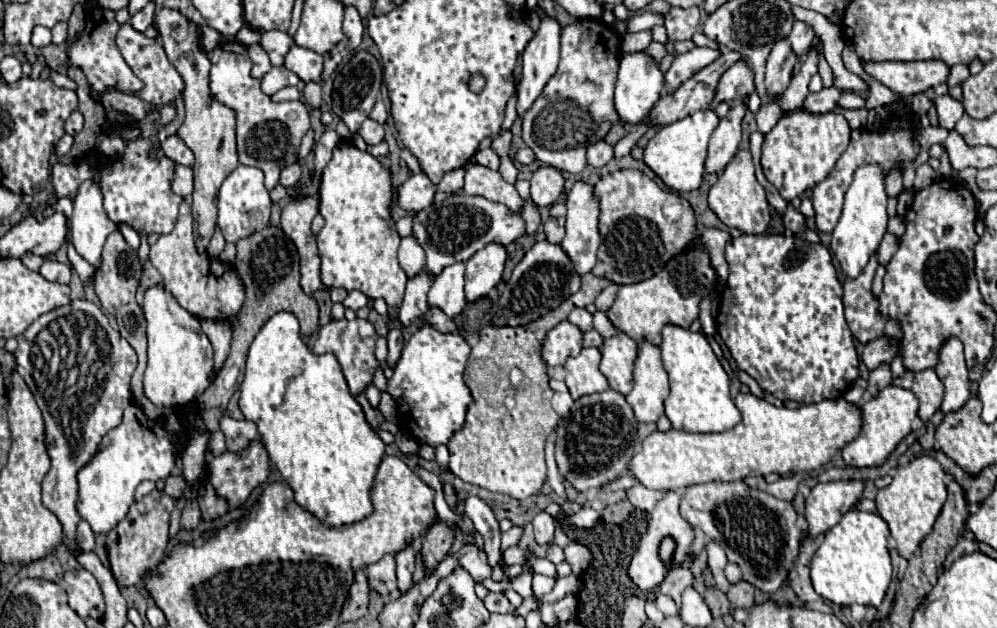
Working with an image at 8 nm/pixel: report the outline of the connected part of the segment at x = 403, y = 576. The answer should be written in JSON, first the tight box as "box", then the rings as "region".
{"box":[395,544,415,592],"region":[[[407,544],[401,552],[397,552],[395,560],[397,560],[399,590],[407,592],[411,588],[411,574],[415,570],[415,550],[413,550],[413,544]]]}

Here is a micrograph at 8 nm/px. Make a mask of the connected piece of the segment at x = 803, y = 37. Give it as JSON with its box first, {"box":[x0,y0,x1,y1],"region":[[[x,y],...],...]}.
{"box":[789,20,815,56],"region":[[[795,20],[795,26],[789,34],[789,42],[791,42],[791,48],[797,56],[801,56],[811,46],[813,38],[815,38],[815,30],[809,24]]]}

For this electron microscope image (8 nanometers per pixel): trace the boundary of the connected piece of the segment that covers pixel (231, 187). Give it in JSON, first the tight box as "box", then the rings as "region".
{"box":[217,164,271,242],"region":[[[239,164],[223,182],[219,190],[219,218],[217,224],[225,236],[227,242],[237,242],[245,236],[251,236],[257,230],[263,230],[269,224],[269,214],[271,214],[271,198],[269,190],[263,184],[263,172],[253,166],[243,166]]]}

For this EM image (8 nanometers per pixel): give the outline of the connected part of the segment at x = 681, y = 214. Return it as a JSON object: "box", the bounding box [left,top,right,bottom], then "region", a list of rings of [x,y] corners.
{"box":[593,170,697,284],"region":[[[617,170],[607,174],[595,184],[595,192],[601,208],[599,232],[605,238],[593,268],[593,274],[597,276],[615,284],[641,282],[657,274],[667,260],[697,238],[695,216],[689,202],[675,192],[663,192],[639,170]]]}

